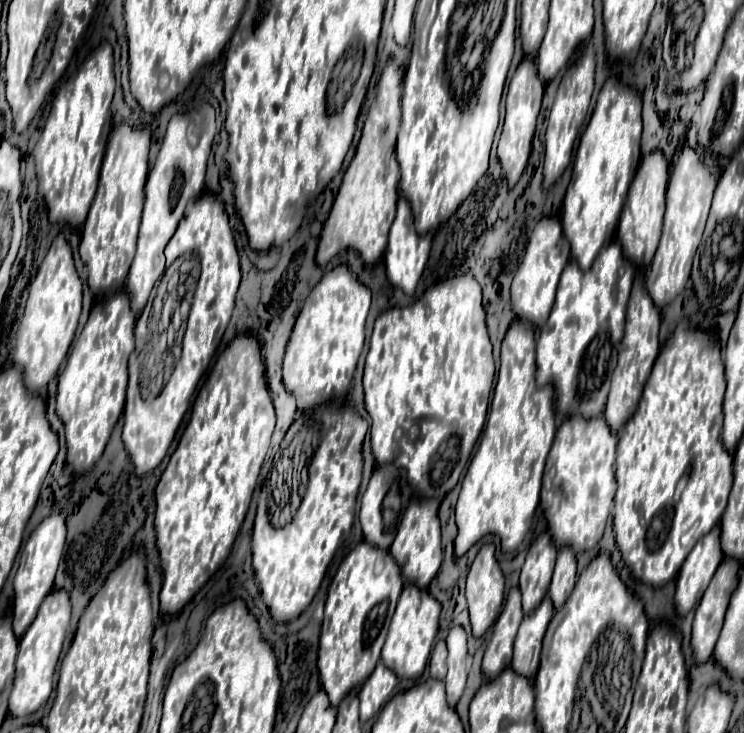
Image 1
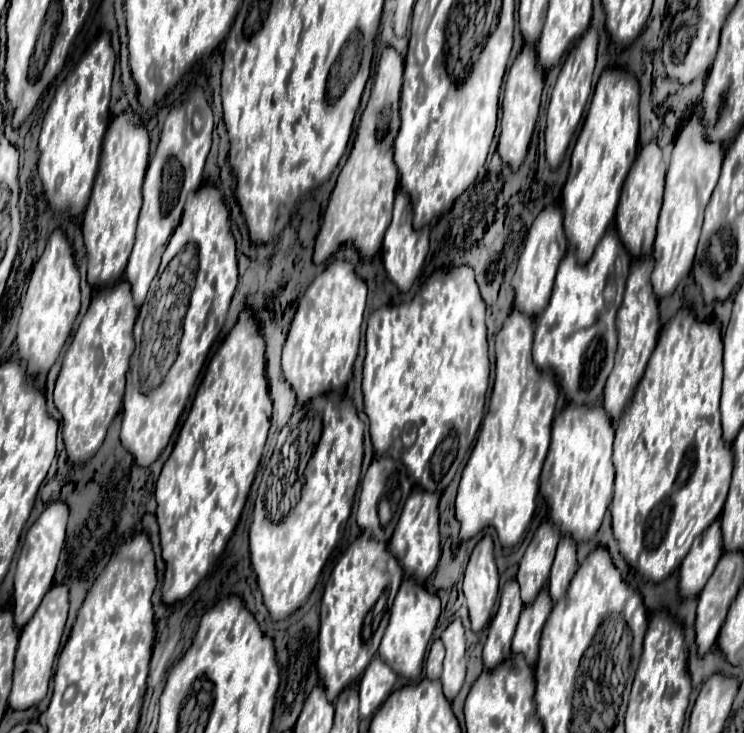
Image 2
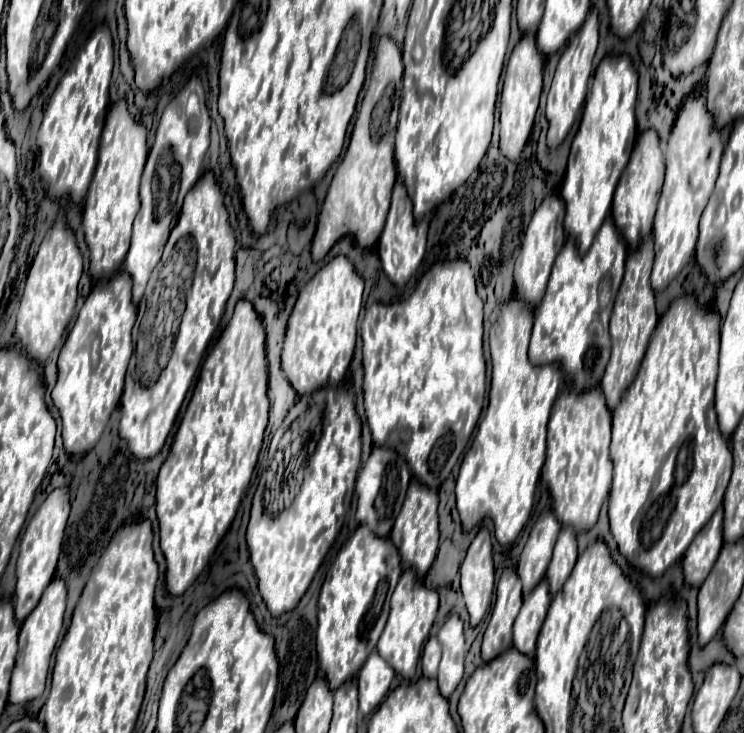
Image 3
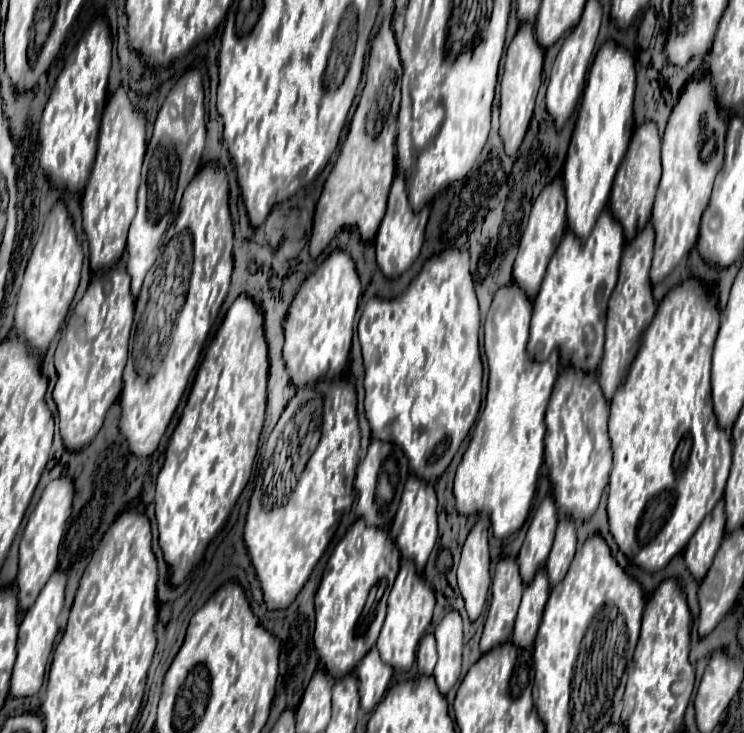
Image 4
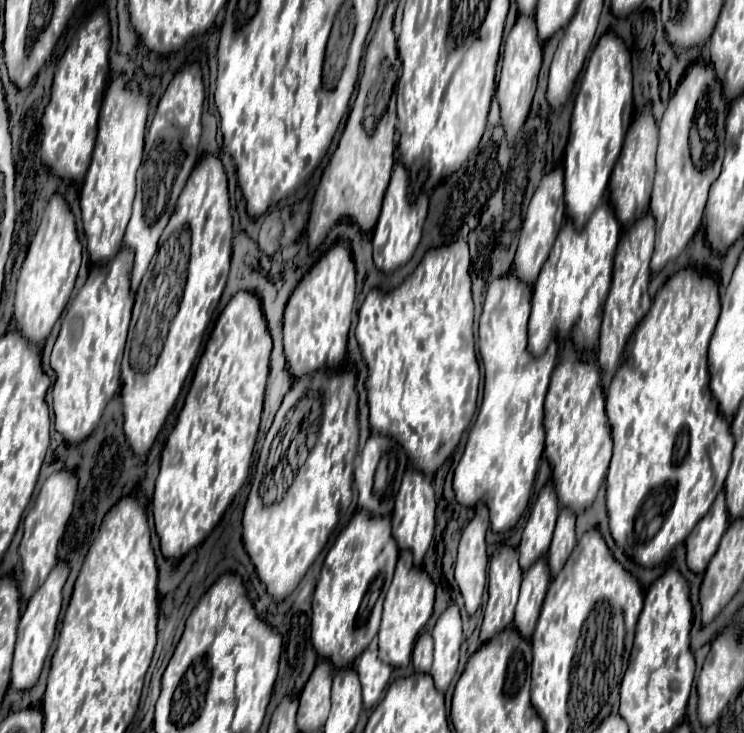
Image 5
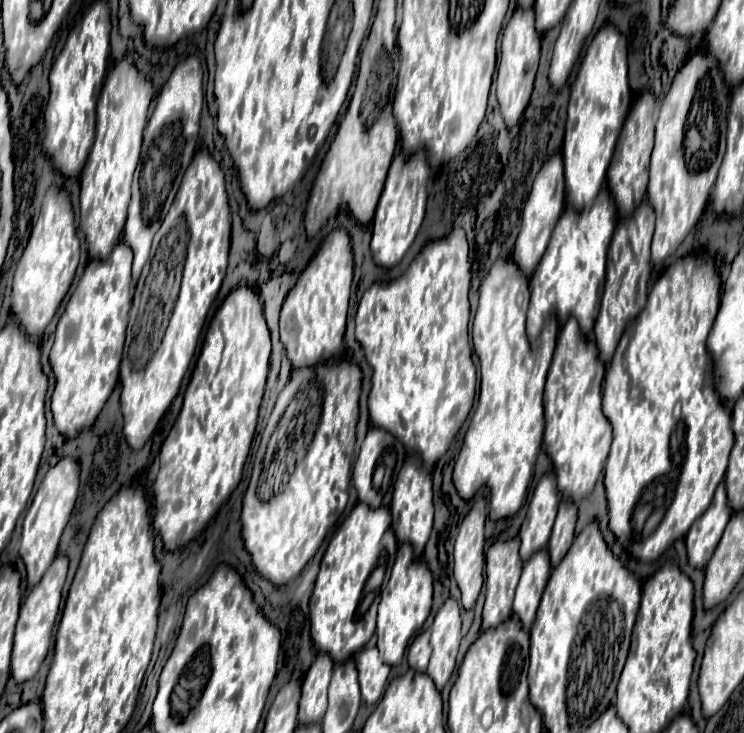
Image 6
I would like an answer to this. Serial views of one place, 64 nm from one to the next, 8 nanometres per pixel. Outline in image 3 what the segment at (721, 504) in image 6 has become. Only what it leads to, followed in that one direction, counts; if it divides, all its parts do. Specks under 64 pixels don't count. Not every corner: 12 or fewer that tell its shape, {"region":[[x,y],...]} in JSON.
{"region":[[722,508],[694,536],[682,568],[690,586],[706,580],[722,544]]}

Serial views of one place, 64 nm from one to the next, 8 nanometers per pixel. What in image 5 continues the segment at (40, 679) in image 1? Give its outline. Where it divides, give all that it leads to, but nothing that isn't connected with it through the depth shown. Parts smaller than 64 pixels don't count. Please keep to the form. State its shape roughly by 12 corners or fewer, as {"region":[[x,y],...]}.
{"region":[[60,560],[18,624],[11,686],[32,688],[54,640],[68,564]]}

